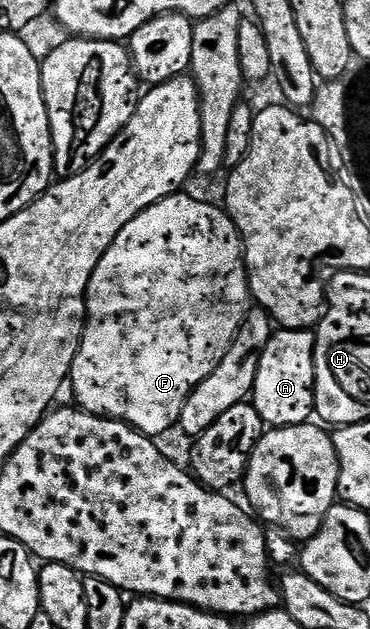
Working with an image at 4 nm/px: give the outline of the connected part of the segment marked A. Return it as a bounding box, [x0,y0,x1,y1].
[252,330,314,428]

